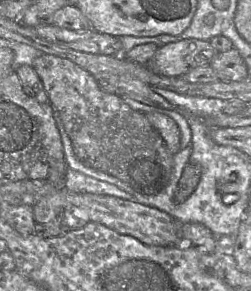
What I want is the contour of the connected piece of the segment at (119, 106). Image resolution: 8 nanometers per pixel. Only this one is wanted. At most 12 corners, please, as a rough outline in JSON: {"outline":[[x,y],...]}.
{"outline":[[32,67],[76,157],[131,195],[166,191],[173,155],[88,71]]}

